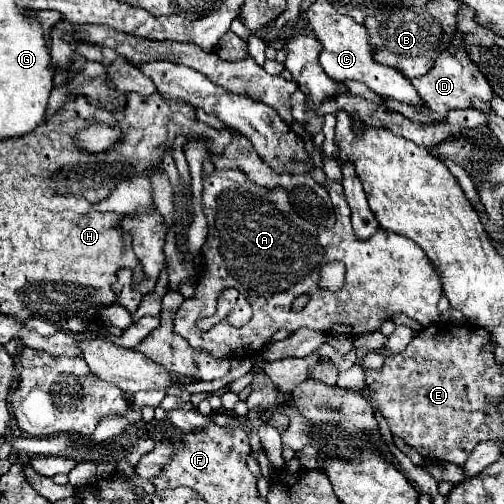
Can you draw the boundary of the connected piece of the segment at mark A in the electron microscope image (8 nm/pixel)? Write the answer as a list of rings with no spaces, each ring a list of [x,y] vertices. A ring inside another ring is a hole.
[[[215,169],[213,173],[203,173],[203,215],[207,219],[207,241],[203,245],[203,259],[205,259],[205,273],[195,285],[195,293],[191,299],[183,301],[175,315],[175,331],[187,339],[187,343],[195,351],[205,351],[215,359],[233,359],[233,357],[249,357],[259,353],[273,337],[275,331],[287,329],[297,331],[301,327],[323,331],[323,333],[337,333],[337,335],[361,335],[377,331],[379,325],[399,313],[409,315],[411,319],[419,321],[423,327],[429,323],[439,321],[437,301],[441,297],[441,283],[439,275],[435,275],[427,255],[417,247],[411,239],[387,233],[383,229],[377,229],[375,235],[369,239],[359,239],[353,233],[351,219],[349,219],[349,205],[345,203],[341,181],[325,179],[323,187],[329,191],[333,199],[333,211],[335,211],[335,227],[333,229],[321,229],[321,227],[307,227],[307,221],[297,215],[293,205],[289,203],[289,197],[283,189],[265,189],[249,181],[249,177],[239,169]],[[341,261],[345,265],[345,285],[337,293],[329,293],[317,285],[319,271],[325,263]],[[225,287],[235,287],[253,307],[253,319],[243,327],[233,327],[227,321],[221,321],[209,331],[199,331],[195,327],[195,321],[201,317],[215,315],[217,297]],[[309,293],[311,301],[301,313],[291,313],[291,303],[295,297]]]

